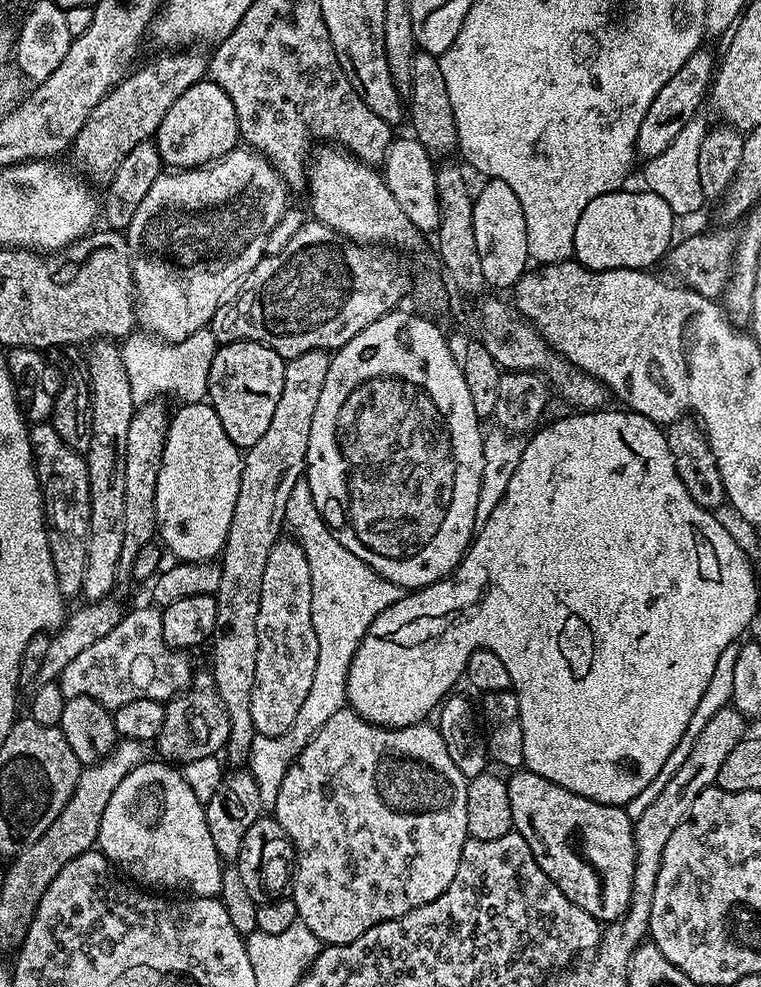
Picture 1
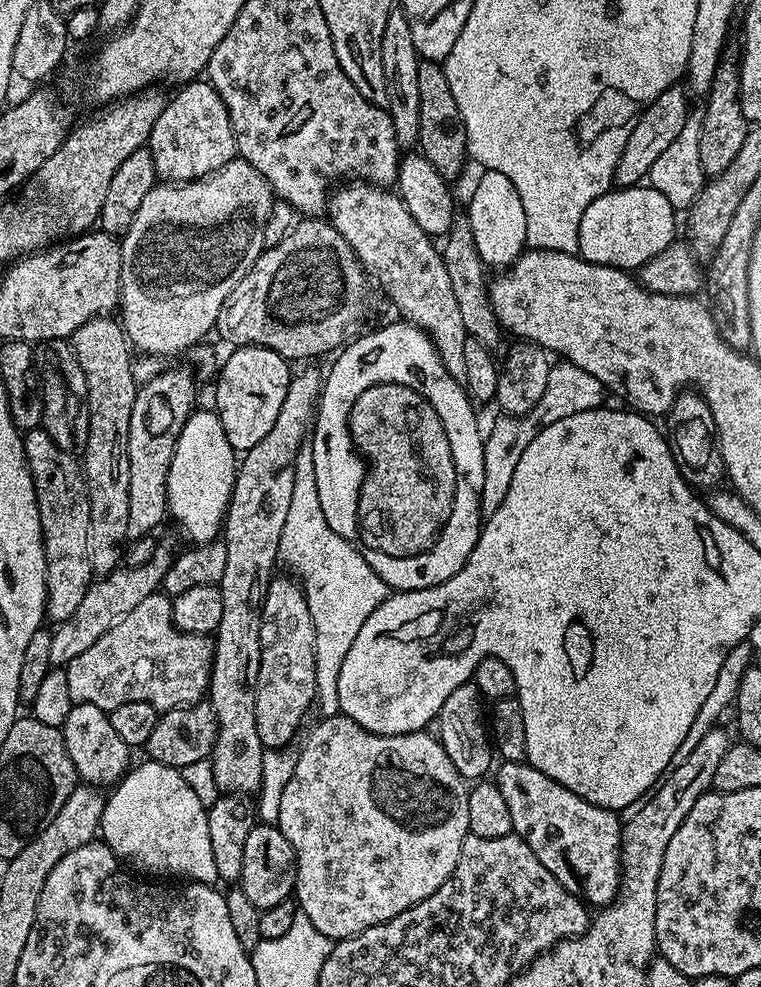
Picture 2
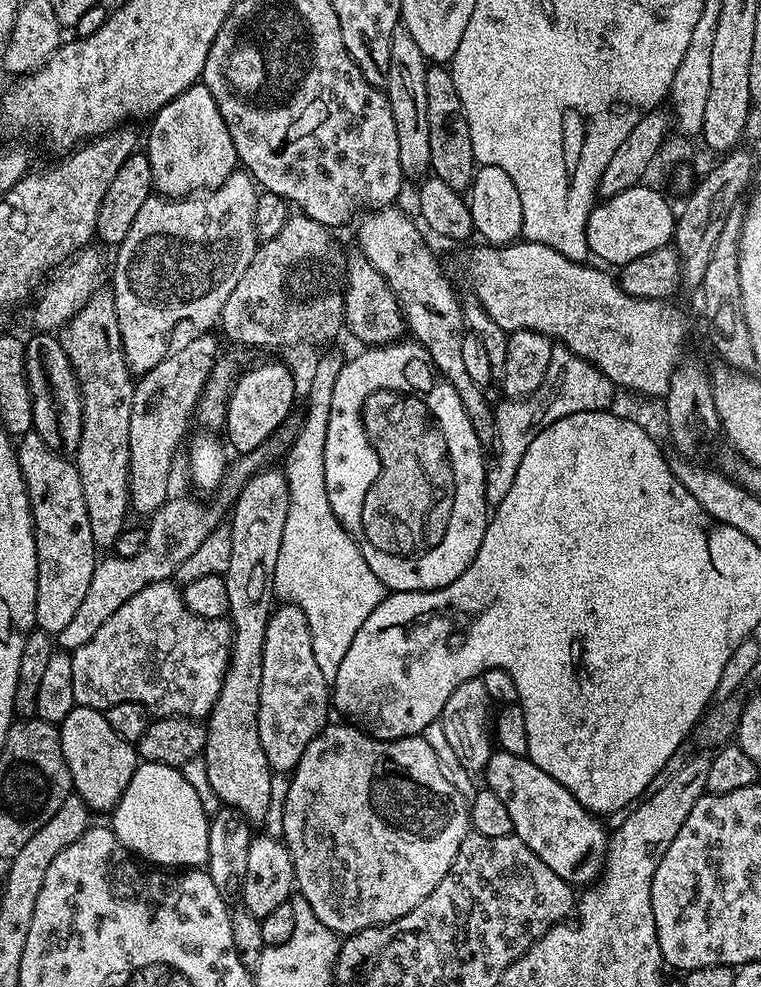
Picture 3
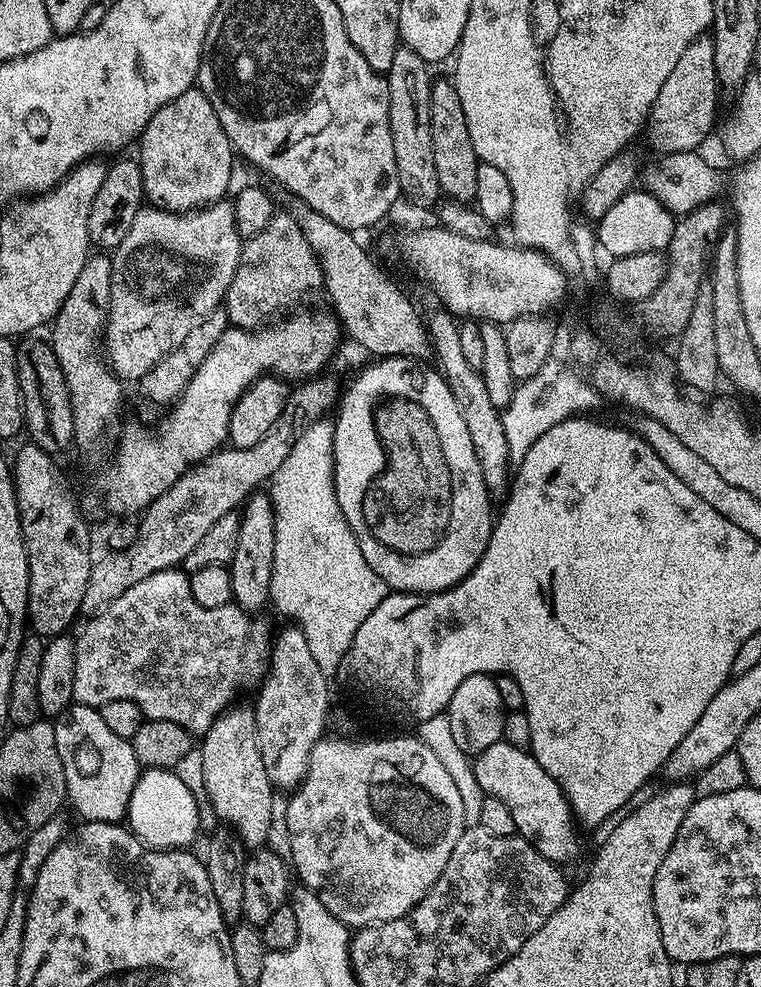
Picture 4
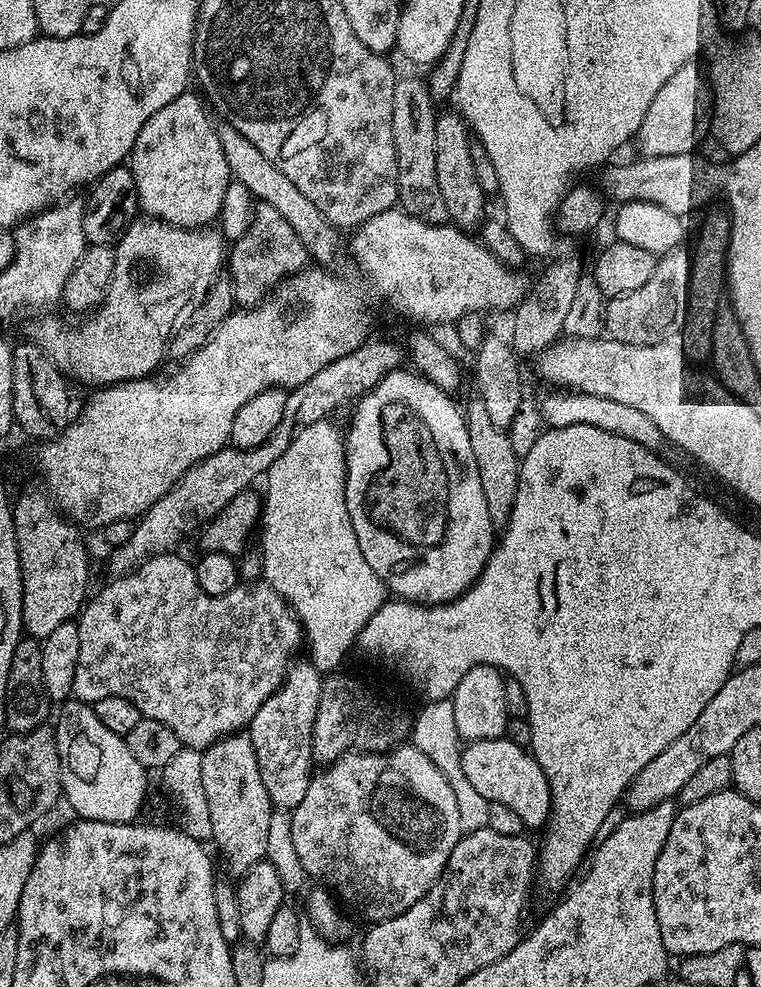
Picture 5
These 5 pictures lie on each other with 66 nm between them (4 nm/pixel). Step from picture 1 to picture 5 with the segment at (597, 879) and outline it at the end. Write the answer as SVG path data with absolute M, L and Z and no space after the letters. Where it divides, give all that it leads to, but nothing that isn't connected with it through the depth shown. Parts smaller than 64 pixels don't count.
M507 738L468 742L461 754L462 771L470 785L478 790L489 804L510 806L518 818L522 818L525 829L543 829L552 813L552 795L542 774L542 766L533 758L529 749L510 742Z

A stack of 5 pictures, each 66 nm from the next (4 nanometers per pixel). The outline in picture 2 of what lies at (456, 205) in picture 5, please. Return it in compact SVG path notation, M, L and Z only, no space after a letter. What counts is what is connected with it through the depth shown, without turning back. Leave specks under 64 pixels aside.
M421 59L418 66L418 102L420 103L420 143L418 145L419 151L430 162L430 166L434 166L434 170L438 170L438 174L445 178L456 176L464 168L464 163L469 163L470 157L468 155L468 147L466 146L466 126L462 122L462 114L458 114L458 102L454 102L454 94L450 90L450 82L446 82L446 74L443 67L437 61Z

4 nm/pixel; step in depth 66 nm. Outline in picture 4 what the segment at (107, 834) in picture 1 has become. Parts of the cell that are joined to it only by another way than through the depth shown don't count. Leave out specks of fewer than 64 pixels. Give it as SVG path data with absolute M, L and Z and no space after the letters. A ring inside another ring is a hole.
M144 768L130 795L126 827L149 848L188 850L193 847L196 835L201 835L202 832L199 804L195 800L195 795L173 769ZM172 804L184 804L184 809L176 808L172 812Z

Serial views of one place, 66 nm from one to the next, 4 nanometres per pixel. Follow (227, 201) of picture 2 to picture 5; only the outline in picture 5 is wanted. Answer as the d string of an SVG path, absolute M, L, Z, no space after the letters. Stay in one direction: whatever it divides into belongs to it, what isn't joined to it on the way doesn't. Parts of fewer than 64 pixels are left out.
M151 218L133 220L115 245L115 250L112 287L103 304L76 325L52 316L56 314L41 315L30 336L31 343L37 344L59 366L65 377L81 380L84 384L96 384L92 386L125 384L127 380L142 380L153 375L159 369L156 367L166 360L168 341L182 317L202 303L226 264L226 241L215 227L179 228Z

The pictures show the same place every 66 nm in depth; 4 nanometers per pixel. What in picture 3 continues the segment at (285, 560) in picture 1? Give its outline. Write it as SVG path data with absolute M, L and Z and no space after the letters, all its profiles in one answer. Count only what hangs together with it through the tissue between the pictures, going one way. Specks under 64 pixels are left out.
M287 602L273 607L272 617L266 626L266 638L262 650L262 690L258 698L258 738L262 738L262 750L273 773L288 774L298 766L306 746L329 723L330 684L314 662L314 646L310 642L310 626L306 614L296 604Z

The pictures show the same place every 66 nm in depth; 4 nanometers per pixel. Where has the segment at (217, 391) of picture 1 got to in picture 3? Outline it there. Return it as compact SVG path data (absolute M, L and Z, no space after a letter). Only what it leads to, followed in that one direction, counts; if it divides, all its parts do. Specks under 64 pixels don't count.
M268 360L265 362L265 364L256 364L253 366L253 368L248 368L239 373L237 375L229 393L228 393L228 409L226 410L226 418L224 419L224 426L223 431L225 433L228 432L228 440L227 443L230 445L232 443L233 453L236 454L243 454L246 452L253 452L255 448L260 448L263 446L263 444L267 444L269 440L273 439L275 437L277 430L283 426L283 424L289 423L290 417L288 416L292 412L292 407L294 407L296 404L296 380L294 377L292 377L292 372L290 369L287 368L284 364L279 364L276 360Z

